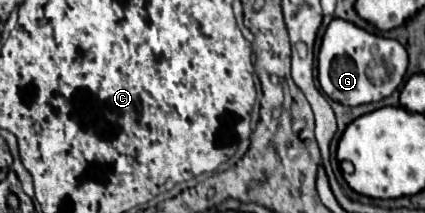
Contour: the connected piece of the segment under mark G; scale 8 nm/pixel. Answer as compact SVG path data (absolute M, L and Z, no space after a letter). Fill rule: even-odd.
M335 18L325 30L319 48L319 84L321 90L335 102L345 106L359 106L369 102L379 102L393 94L407 74L407 50L391 38L373 36L345 20ZM375 48L375 64L373 64Z

